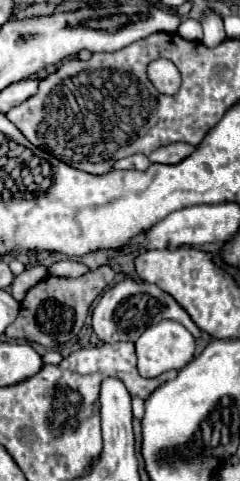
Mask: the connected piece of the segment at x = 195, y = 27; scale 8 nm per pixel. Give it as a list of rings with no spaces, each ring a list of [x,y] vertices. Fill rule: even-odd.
[[[185,19],[181,23],[181,27],[177,29],[177,33],[187,39],[187,41],[201,41],[201,35],[203,35],[203,29],[201,29],[201,23],[195,21],[195,19]]]

